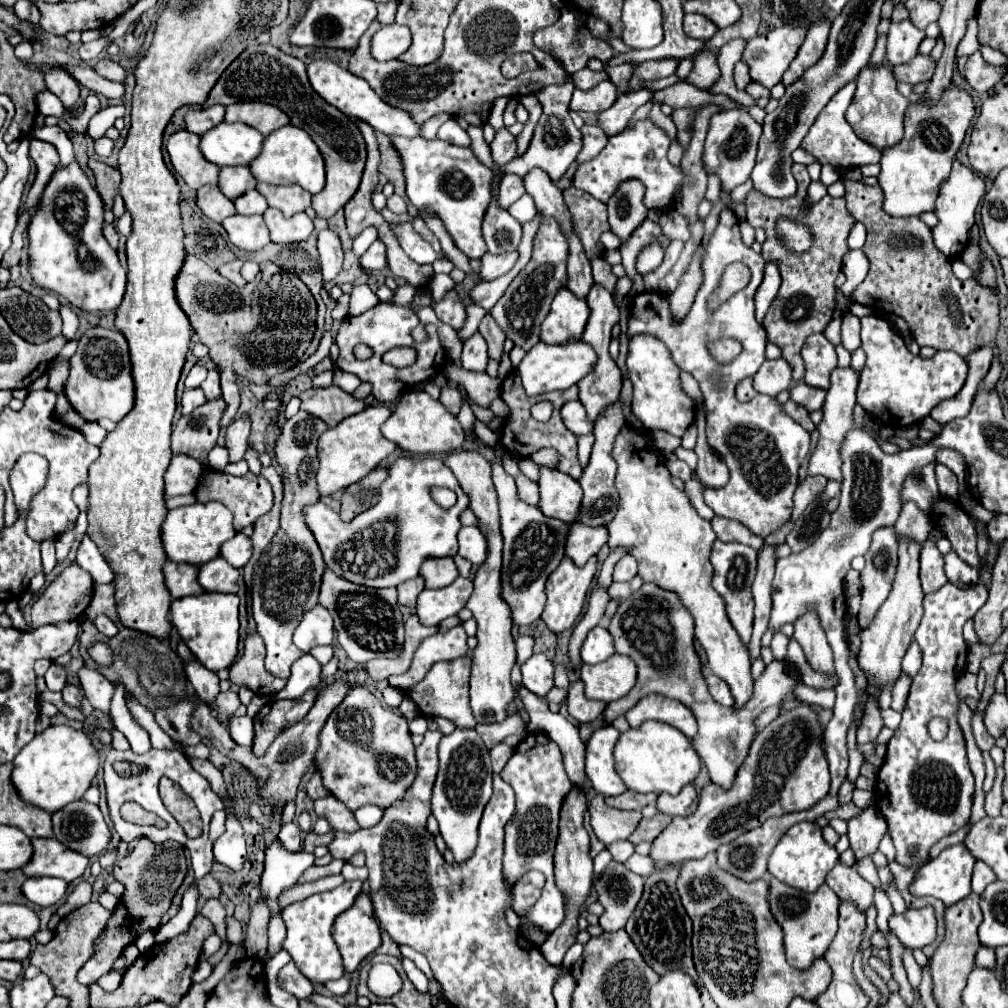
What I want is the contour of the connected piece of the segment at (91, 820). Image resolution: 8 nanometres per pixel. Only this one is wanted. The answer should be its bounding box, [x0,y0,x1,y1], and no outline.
[52,800,110,856]

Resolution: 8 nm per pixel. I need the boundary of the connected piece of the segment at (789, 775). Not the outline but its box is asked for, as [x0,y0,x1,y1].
[650,708,830,868]

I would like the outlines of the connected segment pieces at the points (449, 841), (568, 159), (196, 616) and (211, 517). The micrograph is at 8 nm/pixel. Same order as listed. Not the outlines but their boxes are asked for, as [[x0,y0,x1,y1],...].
[[432,730,492,864],[502,76,582,180],[170,592,238,670],[160,502,234,566]]

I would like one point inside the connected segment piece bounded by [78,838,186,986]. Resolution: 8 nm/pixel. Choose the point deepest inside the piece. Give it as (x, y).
(146, 872)

